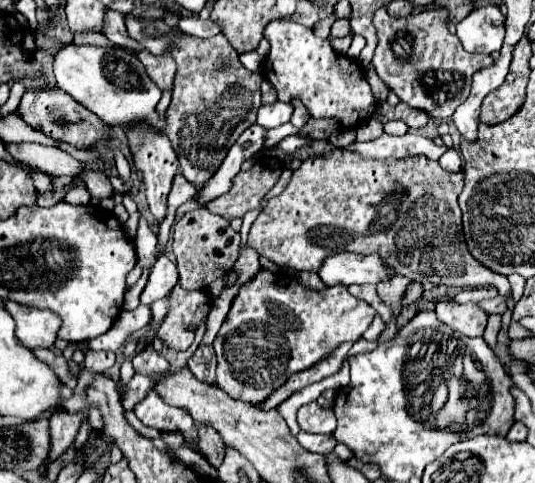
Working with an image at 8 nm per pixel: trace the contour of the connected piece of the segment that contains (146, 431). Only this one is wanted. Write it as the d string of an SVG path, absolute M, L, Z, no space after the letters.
M131 411L131 413L127 413L127 421L131 423L131 427L133 429L137 429L141 435L145 435L145 437L157 437L159 435L159 431L157 429L149 429L149 427L145 427L137 417L135 417L135 413Z

